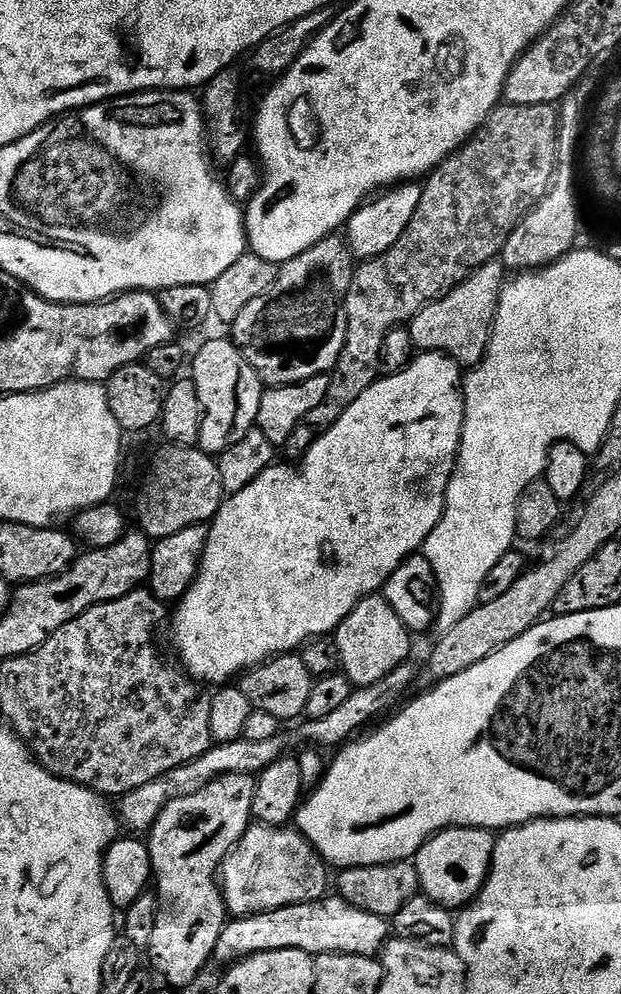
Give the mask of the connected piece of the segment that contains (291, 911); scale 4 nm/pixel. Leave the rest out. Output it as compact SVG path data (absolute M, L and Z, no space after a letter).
M332 894L325 900L315 900L309 904L291 904L262 914L229 919L218 938L214 960L223 966L231 966L256 952L291 948L315 957L323 952L375 957L383 953L389 939L390 924L385 917L358 910L341 900L339 895Z

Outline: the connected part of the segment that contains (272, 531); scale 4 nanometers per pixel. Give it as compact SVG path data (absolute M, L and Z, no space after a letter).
M426 352L417 355L408 367L404 368L398 374L393 376L384 376L377 379L368 387L353 404L344 411L342 418L338 418L338 422L334 422L334 426L330 426L322 433L319 433L308 445L308 451L303 453L301 462L297 468L287 468L286 465L277 463L271 468L267 468L262 474L258 474L258 478L254 478L254 482L250 482L250 486L246 486L246 490L238 490L231 493L220 505L220 509L210 521L208 530L208 541L204 547L204 557L200 560L200 572L196 575L195 580L188 585L188 591L180 597L175 605L176 613L171 613L170 628L172 624L172 644L176 647L176 652L180 655L179 663L182 665L183 671L187 673L191 679L205 686L224 686L229 682L235 681L241 674L249 672L251 668L257 668L260 664L264 664L267 660L273 660L275 656L286 656L295 653L304 647L309 640L327 637L329 634L335 633L336 627L343 622L346 614L350 614L350 610L354 610L354 606L358 606L358 602L366 596L375 596L384 587L384 583L390 578L390 574L394 574L394 570L398 570L398 566L402 566L402 562L409 556L417 555L423 549L424 543L430 538L430 534L438 526L438 522L444 513L444 503L446 502L446 494L450 486L450 478L452 471L456 469L456 456L460 453L460 439L462 438L462 430L464 429L464 397L462 395L462 369L455 360L451 360L448 356L442 355L441 352Z

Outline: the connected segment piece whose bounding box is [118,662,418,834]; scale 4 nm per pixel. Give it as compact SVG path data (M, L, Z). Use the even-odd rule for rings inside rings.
M405 662L398 665L395 670L390 674L386 674L386 678L382 678L378 682L374 682L370 686L365 688L356 688L350 694L350 699L344 703L339 710L333 710L332 713L326 718L318 718L317 720L305 719L303 722L297 723L295 726L287 731L280 731L274 738L265 738L263 742L250 742L249 740L235 740L229 744L216 744L209 748L206 754L202 754L197 760L192 760L188 764L178 766L174 770L170 770L166 774L162 774L162 778L154 778L154 782L146 782L146 786L138 786L138 790L128 792L124 796L119 797L118 800L118 816L122 821L125 829L133 828L133 833L144 834L151 829L152 823L158 818L158 814L163 808L169 804L174 798L182 798L186 794L194 794L198 790L202 790L202 786L206 786L211 780L217 780L220 776L226 774L246 774L247 776L256 776L266 770L266 766L270 766L275 760L285 759L289 755L288 748L294 748L294 750L303 749L305 746L319 746L321 749L326 748L335 749L337 746L343 745L345 742L351 741L354 734L359 733L361 730L367 729L368 723L371 720L379 721L381 717L385 715L384 708L388 708L412 683L415 682L417 676L418 680L418 668L412 665L412 662Z

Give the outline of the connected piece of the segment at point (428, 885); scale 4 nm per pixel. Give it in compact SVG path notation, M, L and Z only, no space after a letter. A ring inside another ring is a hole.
M446 828L430 837L414 857L420 879L420 892L449 910L472 903L488 881L497 837L487 828Z

